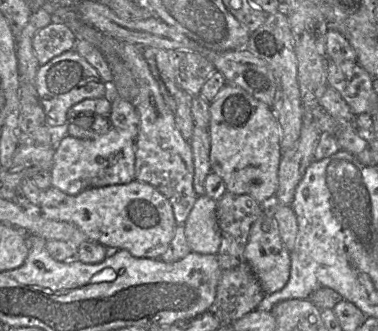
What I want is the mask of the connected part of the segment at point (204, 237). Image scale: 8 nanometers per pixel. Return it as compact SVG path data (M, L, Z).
M206 194L198 196L184 224L191 251L213 255L218 253L221 231L216 216L216 205L217 201Z

